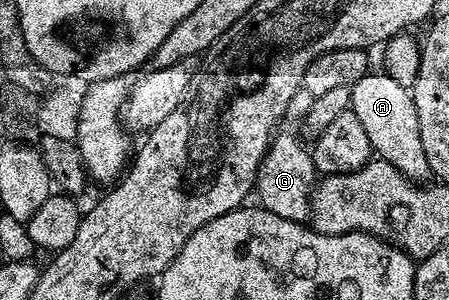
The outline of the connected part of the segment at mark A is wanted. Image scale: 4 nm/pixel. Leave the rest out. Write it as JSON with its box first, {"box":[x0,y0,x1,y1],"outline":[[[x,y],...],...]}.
{"box":[349,70,433,182],"outline":[[[373,70],[353,84],[349,103],[355,118],[359,118],[364,132],[367,133],[367,142],[371,142],[374,153],[380,159],[391,162],[391,166],[395,166],[395,170],[399,170],[409,180],[425,182],[433,176],[426,151],[423,150],[419,113],[410,89],[395,82],[395,78],[391,78],[384,71]]]}

